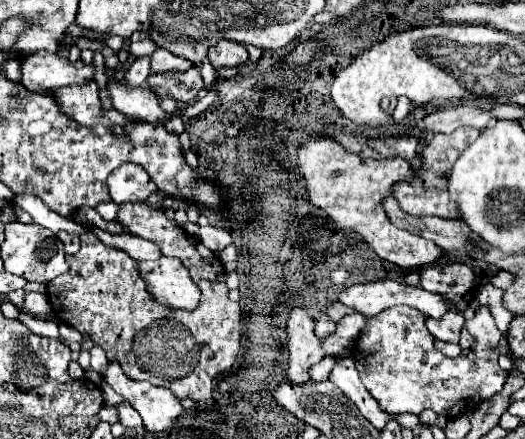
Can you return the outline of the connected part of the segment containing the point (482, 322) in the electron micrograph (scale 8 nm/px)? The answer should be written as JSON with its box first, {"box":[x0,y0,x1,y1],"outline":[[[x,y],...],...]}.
{"box":[352,305,508,417],"outline":[[[480,305],[476,309],[476,317],[466,321],[466,329],[476,339],[474,345],[470,347],[470,353],[465,357],[460,355],[456,359],[450,359],[434,347],[434,337],[426,331],[426,315],[422,315],[412,307],[392,307],[374,317],[366,317],[366,325],[362,327],[360,337],[354,343],[352,359],[356,361],[356,369],[362,377],[364,387],[370,391],[370,395],[380,403],[384,411],[420,415],[424,409],[432,409],[436,415],[456,417],[456,413],[462,413],[502,391],[504,381],[508,377],[508,371],[500,369],[498,365],[498,353],[496,353],[496,345],[500,343],[500,339],[506,337],[506,333],[502,333],[496,327],[490,307]]]}

